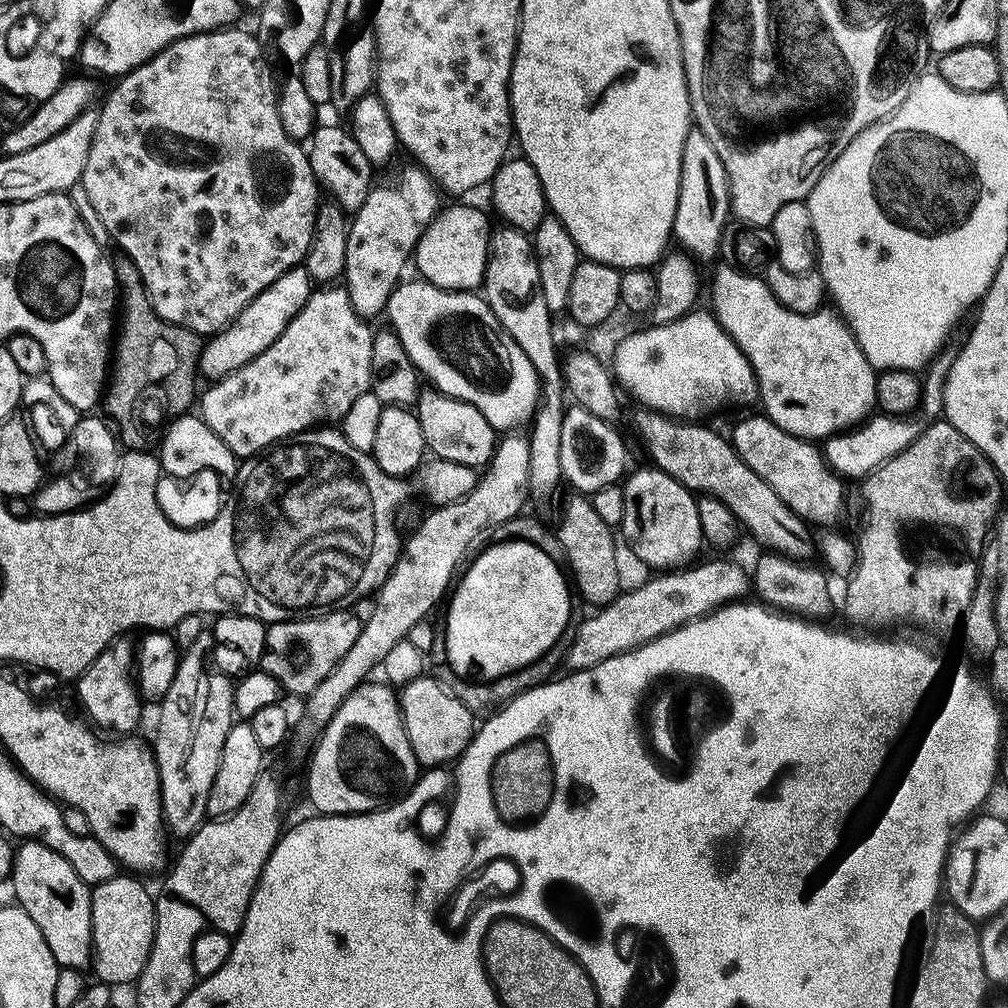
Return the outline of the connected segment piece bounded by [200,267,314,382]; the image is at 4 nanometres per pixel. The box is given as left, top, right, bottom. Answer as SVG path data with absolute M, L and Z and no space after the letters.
M298 267L293 272L287 272L285 276L278 278L278 282L274 282L272 288L267 288L258 298L254 298L254 302L250 302L250 306L246 306L246 310L236 319L235 324L231 324L225 332L207 341L204 357L200 360L203 379L205 376L208 382L215 382L224 379L232 372L242 370L242 366L246 366L254 358L270 350L270 346L274 346L274 342L282 338L290 322L294 322L294 318L298 318L300 311L309 307L311 301L308 299L312 296L314 280L304 271L303 267Z

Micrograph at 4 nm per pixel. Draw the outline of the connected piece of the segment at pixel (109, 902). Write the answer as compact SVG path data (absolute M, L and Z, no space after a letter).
M120 874L124 876L116 876L113 880L108 880L105 884L95 885L92 888L92 917L94 918L94 942L92 943L92 950L94 953L94 973L95 979L101 984L109 986L117 986L116 984L128 984L128 986L135 985L139 980L142 970L146 970L146 962L150 962L150 954L154 950L154 938L156 937L156 902L153 893L148 893L148 888L143 884L143 879L137 878L132 874Z

